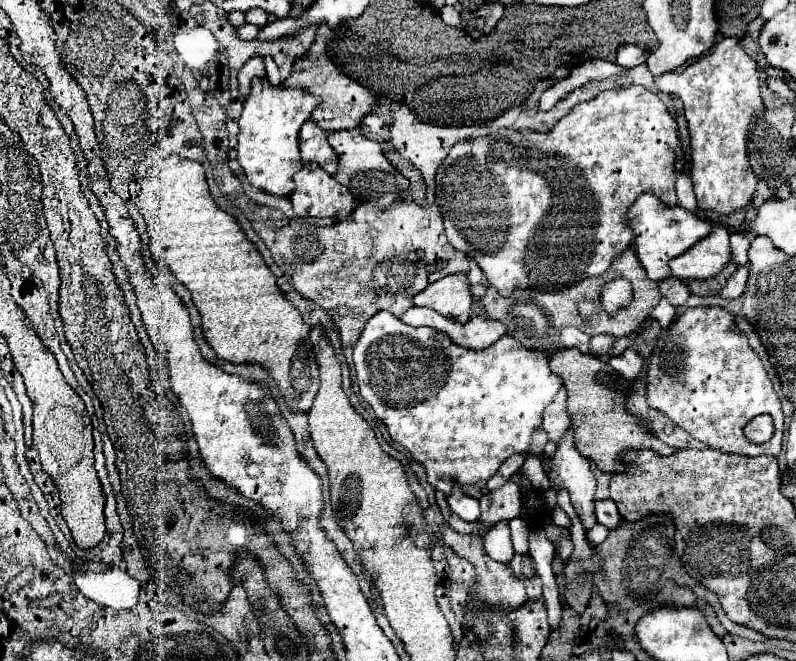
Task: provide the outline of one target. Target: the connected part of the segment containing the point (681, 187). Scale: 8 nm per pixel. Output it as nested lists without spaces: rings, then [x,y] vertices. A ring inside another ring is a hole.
[[[680,174],[678,182],[676,182],[676,194],[678,194],[678,206],[686,208],[688,212],[696,212],[696,198],[694,198],[694,190],[692,190],[692,182],[690,182],[690,174]]]

